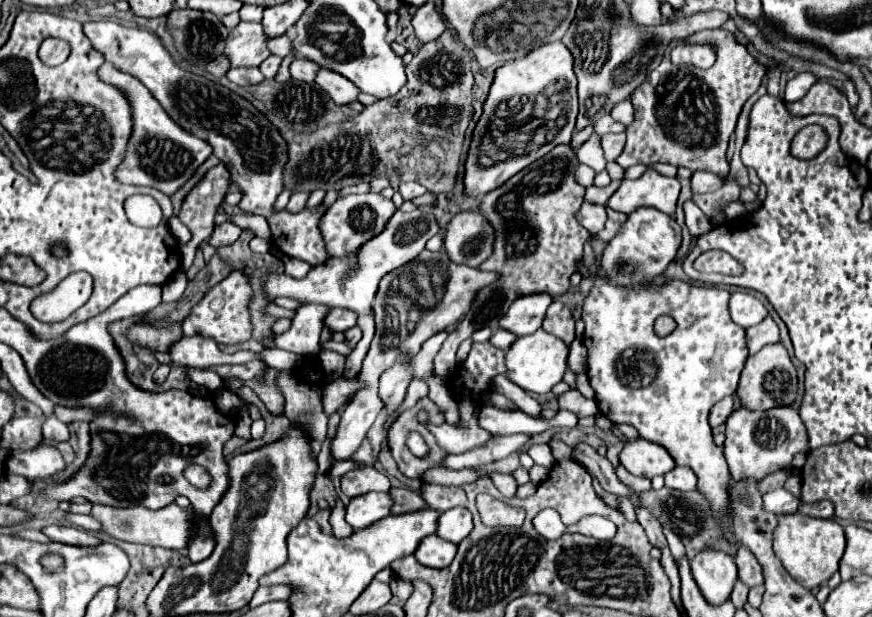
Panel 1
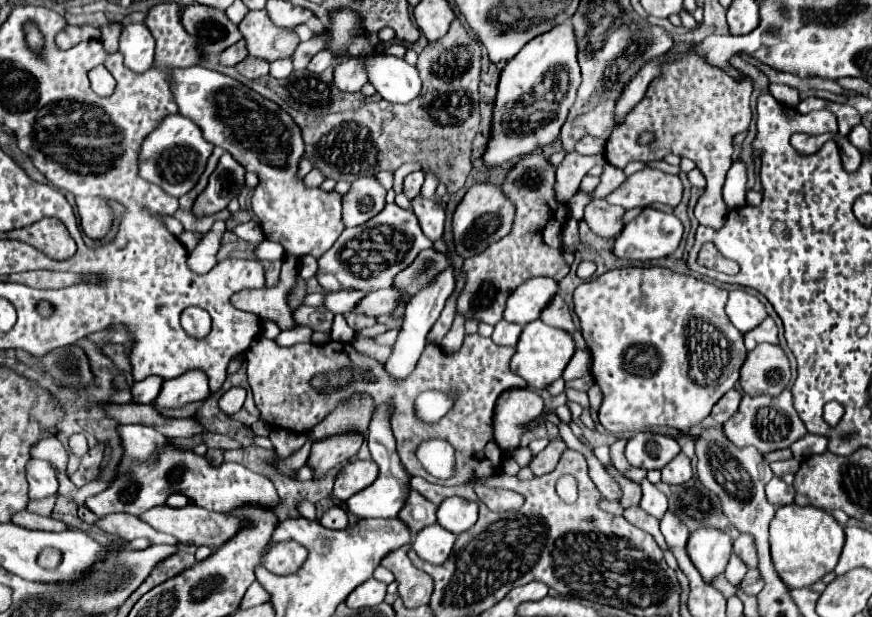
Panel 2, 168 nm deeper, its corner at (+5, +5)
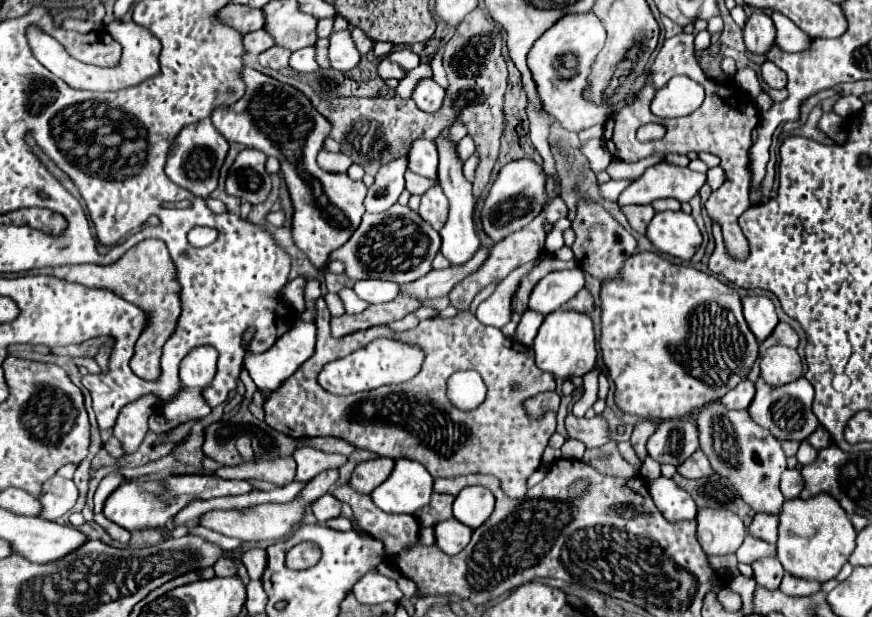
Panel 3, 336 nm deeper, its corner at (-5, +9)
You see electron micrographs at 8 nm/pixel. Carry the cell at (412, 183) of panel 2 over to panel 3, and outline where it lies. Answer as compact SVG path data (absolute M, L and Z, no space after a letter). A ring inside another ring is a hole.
M414 139L408 153L408 169L422 177L436 179L436 167L438 167L438 151L434 141Z

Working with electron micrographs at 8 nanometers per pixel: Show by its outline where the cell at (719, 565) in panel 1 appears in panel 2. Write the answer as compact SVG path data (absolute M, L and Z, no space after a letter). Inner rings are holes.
M700 527L688 539L688 555L694 567L698 567L702 579L712 583L712 579L726 569L732 555L732 539L724 531Z

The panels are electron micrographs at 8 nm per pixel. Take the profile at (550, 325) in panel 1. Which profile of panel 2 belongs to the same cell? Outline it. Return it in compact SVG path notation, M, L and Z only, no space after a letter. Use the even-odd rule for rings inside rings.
M554 297L548 307L540 313L540 319L552 327L558 327L558 329L564 329L568 333L574 333L574 323L572 323L572 315L568 311L568 305L564 303L562 297Z

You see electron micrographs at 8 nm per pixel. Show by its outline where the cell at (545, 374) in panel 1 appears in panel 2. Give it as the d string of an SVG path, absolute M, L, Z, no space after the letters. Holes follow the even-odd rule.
M536 319L524 327L524 331L516 343L516 353L510 359L510 369L516 375L520 375L522 379L526 379L530 389L540 391L540 389L546 389L552 381L556 381L562 375L564 367L568 365L570 357L574 355L574 349L576 347L574 347L570 333L550 327L550 325L542 323L540 319Z

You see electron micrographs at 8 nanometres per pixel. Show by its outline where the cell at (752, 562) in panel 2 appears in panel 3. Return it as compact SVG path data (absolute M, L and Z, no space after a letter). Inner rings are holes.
M756 513L752 525L748 527L748 531L754 537L760 537L768 543L776 543L778 537L778 515L768 515L768 513Z

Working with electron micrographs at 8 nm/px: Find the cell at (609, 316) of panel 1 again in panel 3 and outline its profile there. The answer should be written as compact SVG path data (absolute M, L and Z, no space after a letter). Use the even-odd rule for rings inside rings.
M644 251L644 253L632 255L632 259L628 259L624 263L620 279L612 279L612 281L602 283L600 297L602 297L602 337L600 337L602 355L604 355L604 363L608 367L608 373L616 385L616 391L614 391L616 405L626 413L638 415L642 419L670 419L670 415L690 413L694 407L704 407L712 401L722 399L728 391L732 391L740 381L744 381L748 377L754 361L758 359L758 341L744 321L742 303L740 303L738 293L732 287L728 287L726 283L722 283L718 277L706 275L694 267L674 265L668 259L664 259L652 251Z

